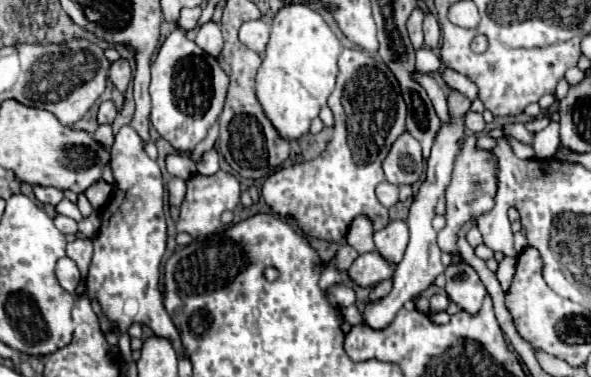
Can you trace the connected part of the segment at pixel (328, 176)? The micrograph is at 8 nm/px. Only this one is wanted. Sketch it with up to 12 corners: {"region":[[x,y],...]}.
{"region":[[345,48],[333,138],[279,168],[263,198],[317,240],[355,216],[375,196],[407,106],[377,56]]}

